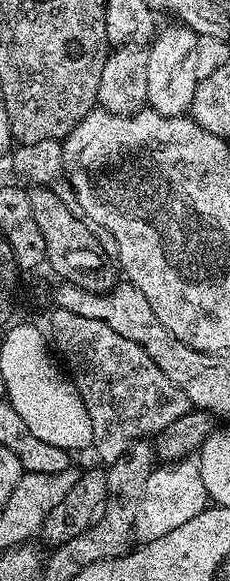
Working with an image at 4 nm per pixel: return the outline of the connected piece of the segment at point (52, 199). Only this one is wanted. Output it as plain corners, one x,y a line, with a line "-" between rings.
35,186
29,192
37,227
45,238
46,263
59,275
60,281
76,284
90,292
111,291
117,283
116,261
103,249
102,239
98,235
94,236
96,233
89,227
88,221
80,218
70,203
67,205
57,193
50,192
49,188

